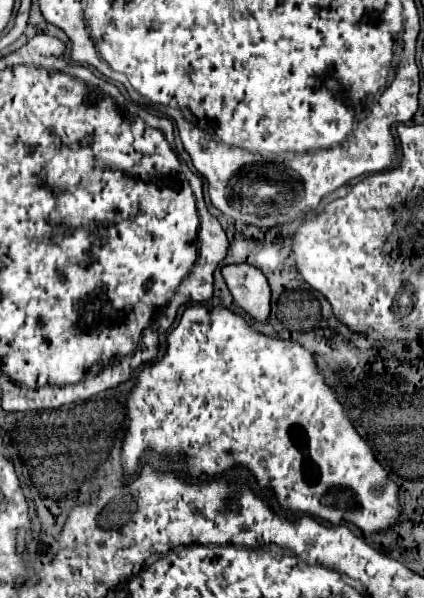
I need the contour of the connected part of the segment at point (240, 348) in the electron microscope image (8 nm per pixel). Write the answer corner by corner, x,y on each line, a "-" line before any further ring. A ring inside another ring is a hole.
190,306
184,310
178,326
168,334
168,348
166,348
166,354
162,356
162,360
158,360
150,368
144,368
138,374
138,384
136,384
136,388
132,388
130,398
128,398
128,418
130,418
130,428
128,428
128,434
122,442
122,464
126,468
126,474
132,474
136,470
138,460
142,456
142,450
152,448
162,456
168,454
172,460
184,460
190,476
198,476
200,472
218,474
218,472
224,472
232,466
242,466
246,470
254,472
254,476
262,488
272,488
276,492
278,504
282,508
292,510
292,512
306,512
308,516
318,516
318,518
328,520
332,524
352,522
366,534
386,530
398,518
400,506
398,506
396,484
388,478
386,470
376,462
370,446
352,428
352,424
350,424
342,404
338,402
334,390
330,390
326,386
322,374
318,372
312,354
308,350
304,350
298,342
280,340
280,338
272,338
272,336
264,336
260,332
254,332
252,328
248,328
244,318
236,316
234,312
230,312
222,306
216,306
216,308
214,306

